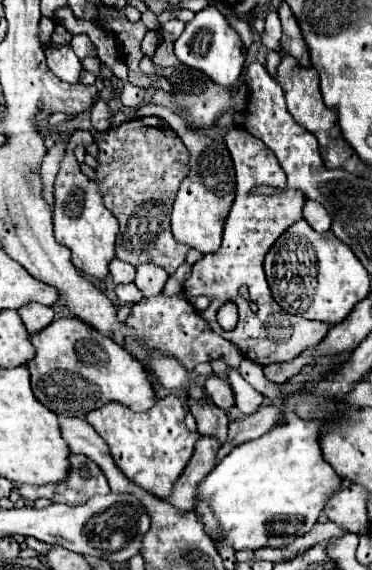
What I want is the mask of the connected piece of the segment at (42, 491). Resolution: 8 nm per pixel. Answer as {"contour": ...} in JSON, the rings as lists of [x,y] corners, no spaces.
{"contour":[[[69,455],[71,467],[67,479],[49,485],[17,485],[19,495],[27,501],[49,499],[53,503],[81,505],[95,493],[109,493],[107,477],[95,461],[85,455]]]}

